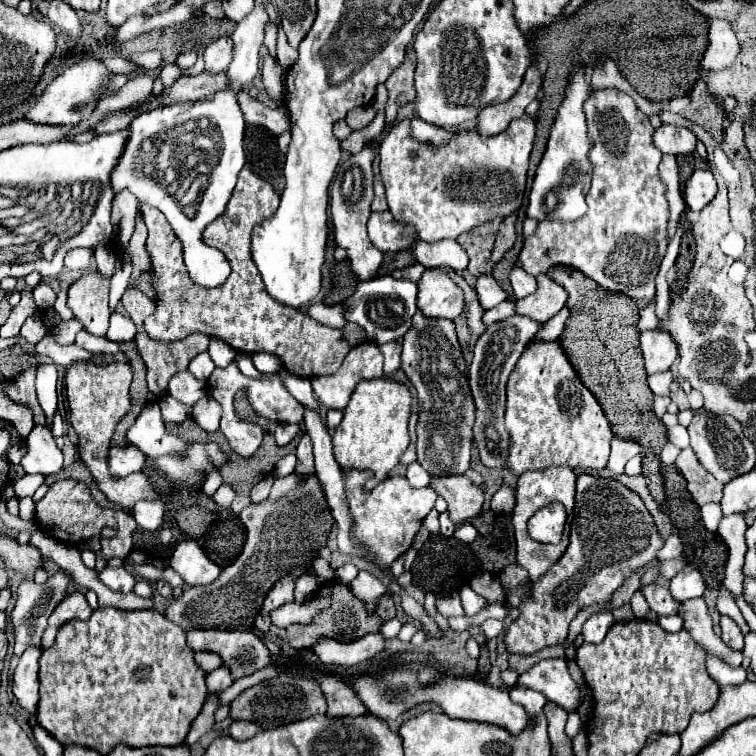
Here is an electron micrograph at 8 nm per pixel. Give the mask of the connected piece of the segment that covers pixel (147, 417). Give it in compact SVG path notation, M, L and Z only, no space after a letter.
M150 401L140 411L136 423L126 431L126 443L142 451L146 457L184 451L184 441L166 431L156 401Z

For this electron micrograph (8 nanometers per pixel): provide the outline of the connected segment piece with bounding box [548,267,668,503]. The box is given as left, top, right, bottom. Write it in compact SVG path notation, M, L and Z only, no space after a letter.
M550 267L548 277L558 281L568 291L568 307L570 319L566 321L566 329L560 337L560 343L578 371L578 377L590 391L610 421L612 433L622 439L632 439L642 447L642 475L646 477L646 485L652 493L652 499L662 503L664 501L664 479L662 479L662 465L660 453L666 445L666 427L652 411L652 397L646 383L646 369L642 351L638 347L638 305L618 291L606 291L590 277L584 277L580 271L572 267Z

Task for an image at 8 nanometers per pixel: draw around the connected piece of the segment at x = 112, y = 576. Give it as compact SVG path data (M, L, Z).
M104 567L104 571L98 573L98 577L104 585L108 585L112 591L118 591L118 593L132 593L136 585L136 577L124 567L118 567L118 569Z

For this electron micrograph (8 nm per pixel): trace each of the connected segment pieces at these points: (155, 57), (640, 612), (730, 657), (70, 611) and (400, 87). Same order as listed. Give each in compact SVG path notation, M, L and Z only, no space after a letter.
M146 51L146 53L140 53L140 55L132 55L128 57L130 61L138 63L140 67L144 67L146 71L152 71L152 69L158 69L162 65L162 55L160 51Z
M636 591L636 593L632 595L630 605L632 605L632 611L634 611L634 615L636 615L636 617L644 617L644 615L646 615L646 611L650 609L650 607L648 607L648 603L646 603L646 599L644 599L644 595L642 595L640 591Z
M704 597L690 599L682 603L682 613L680 617L684 619L684 629L692 635L692 639L710 655L720 657L726 665L730 667L742 667L748 669L750 661L744 659L742 653L736 653L734 649L726 647L724 641L720 641L714 631L712 631L712 619L708 615L708 607L704 603Z
M70 591L66 593L66 599L58 603L54 615L50 615L50 623L42 635L42 647L48 649L54 643L56 631L70 619L80 619L86 621L92 615L92 607L86 603L86 597L80 591Z
M414 51L406 53L406 59L398 69L392 71L390 79L386 79L388 89L388 103L386 103L386 121L392 121L396 111L414 101L414 69L416 69L416 55Z

